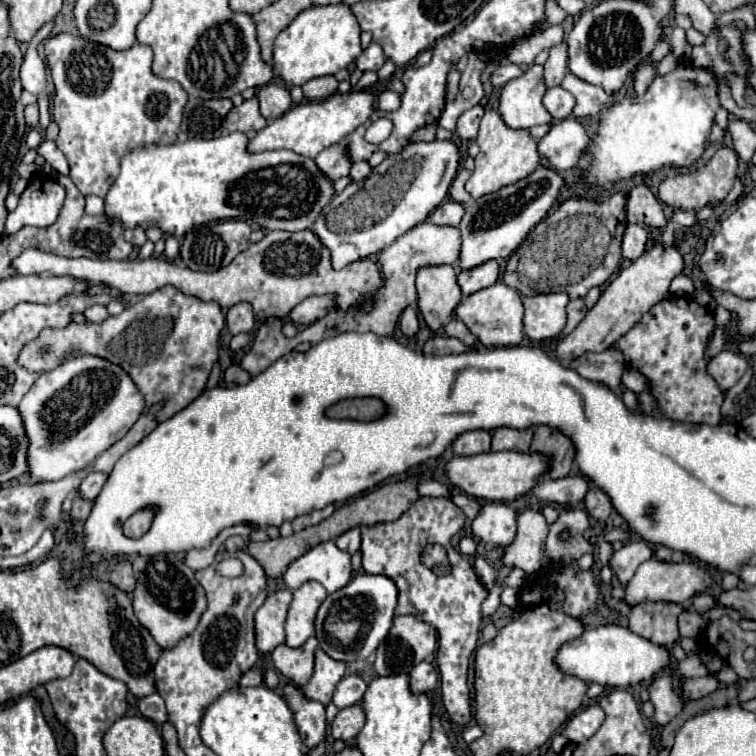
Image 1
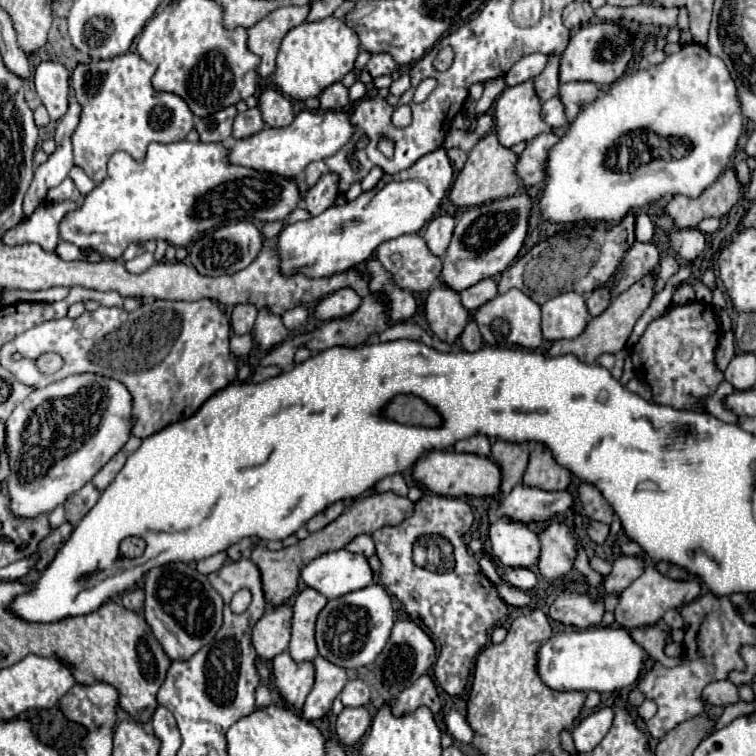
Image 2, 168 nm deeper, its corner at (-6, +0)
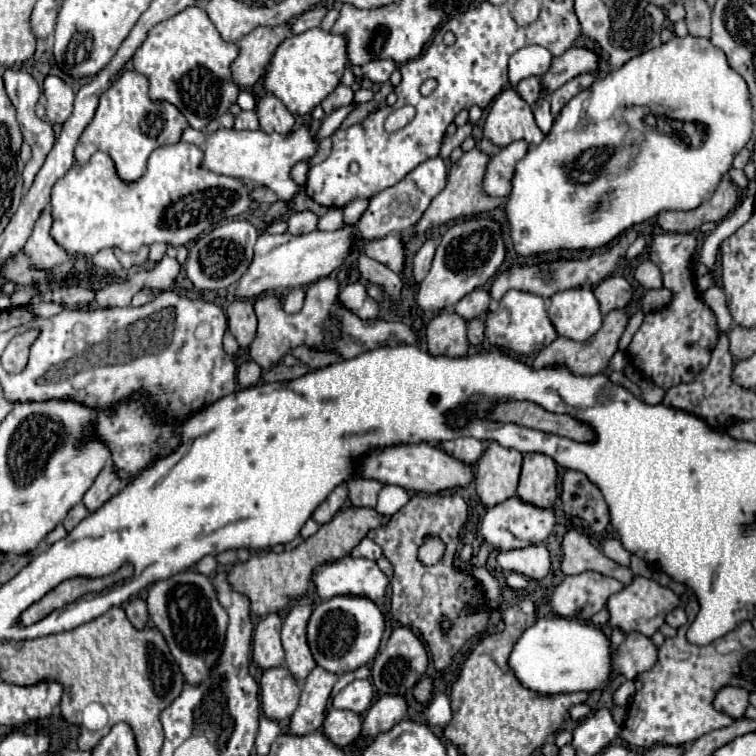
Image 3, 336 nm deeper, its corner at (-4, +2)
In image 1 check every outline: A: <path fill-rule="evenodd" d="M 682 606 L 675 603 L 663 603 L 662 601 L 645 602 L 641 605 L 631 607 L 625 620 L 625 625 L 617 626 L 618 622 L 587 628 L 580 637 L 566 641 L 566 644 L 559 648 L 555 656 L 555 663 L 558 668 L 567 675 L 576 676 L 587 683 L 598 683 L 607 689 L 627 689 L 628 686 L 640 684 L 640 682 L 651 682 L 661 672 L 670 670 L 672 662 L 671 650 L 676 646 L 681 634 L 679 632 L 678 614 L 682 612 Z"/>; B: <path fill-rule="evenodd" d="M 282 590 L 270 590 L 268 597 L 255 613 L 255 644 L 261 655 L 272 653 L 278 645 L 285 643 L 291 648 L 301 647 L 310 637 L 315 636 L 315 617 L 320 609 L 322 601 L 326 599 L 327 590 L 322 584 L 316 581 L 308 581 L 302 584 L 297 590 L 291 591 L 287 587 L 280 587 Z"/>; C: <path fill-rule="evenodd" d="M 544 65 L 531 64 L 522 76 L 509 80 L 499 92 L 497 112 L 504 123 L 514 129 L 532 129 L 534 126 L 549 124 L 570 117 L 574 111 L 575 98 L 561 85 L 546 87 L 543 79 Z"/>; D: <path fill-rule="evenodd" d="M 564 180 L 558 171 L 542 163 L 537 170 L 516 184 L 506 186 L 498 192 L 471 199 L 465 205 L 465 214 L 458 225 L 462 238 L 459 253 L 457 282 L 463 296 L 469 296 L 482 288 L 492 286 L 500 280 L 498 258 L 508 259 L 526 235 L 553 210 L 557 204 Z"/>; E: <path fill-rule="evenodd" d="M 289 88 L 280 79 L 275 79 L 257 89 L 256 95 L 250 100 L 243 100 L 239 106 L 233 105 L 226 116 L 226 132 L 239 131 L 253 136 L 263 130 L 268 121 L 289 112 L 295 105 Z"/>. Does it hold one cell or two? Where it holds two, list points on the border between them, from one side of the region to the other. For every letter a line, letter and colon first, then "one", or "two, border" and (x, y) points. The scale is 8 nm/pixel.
A: two, border (625, 626), (635, 634), (641, 635), (661, 646), (666, 646), (669, 649)
B: two, border (293, 591), (284, 620), (285, 642)
C: two, border (547, 88), (542, 96), (542, 105), (554, 121)
D: two, border (496, 260), (492, 258), (474, 267), (458, 268)
E: two, border (255, 95), (258, 100), (259, 112), (267, 121)

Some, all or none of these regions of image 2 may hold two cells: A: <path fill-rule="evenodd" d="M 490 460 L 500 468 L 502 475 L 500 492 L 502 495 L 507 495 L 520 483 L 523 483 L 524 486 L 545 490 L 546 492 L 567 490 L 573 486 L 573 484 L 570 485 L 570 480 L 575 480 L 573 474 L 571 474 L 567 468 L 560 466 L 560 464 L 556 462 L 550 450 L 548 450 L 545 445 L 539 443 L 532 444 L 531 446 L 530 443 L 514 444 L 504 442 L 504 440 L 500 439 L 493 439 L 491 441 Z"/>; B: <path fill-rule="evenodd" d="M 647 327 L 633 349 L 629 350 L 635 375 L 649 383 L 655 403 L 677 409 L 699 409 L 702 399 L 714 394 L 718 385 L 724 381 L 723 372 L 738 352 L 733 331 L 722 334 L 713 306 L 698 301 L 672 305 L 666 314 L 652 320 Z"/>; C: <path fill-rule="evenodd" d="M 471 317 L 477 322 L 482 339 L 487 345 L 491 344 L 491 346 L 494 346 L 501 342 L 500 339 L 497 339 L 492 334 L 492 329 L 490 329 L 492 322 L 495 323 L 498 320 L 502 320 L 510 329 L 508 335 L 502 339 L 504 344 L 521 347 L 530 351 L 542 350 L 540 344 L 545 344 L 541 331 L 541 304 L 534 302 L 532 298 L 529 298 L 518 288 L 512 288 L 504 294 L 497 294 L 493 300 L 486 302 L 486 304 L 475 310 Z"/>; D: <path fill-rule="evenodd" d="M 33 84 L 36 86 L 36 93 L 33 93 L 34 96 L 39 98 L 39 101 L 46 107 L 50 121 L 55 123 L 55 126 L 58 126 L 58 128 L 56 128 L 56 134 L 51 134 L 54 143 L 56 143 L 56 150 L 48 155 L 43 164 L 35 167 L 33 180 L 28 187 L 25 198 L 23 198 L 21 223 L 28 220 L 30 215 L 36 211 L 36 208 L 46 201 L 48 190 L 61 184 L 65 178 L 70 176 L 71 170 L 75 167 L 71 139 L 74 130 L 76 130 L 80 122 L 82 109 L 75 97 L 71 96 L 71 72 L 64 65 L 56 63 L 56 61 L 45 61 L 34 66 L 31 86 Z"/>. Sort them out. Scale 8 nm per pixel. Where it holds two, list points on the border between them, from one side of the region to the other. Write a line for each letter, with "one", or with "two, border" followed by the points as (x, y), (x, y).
A: two, border (531, 446), (529, 448), (527, 464), (523, 471), (522, 482)
B: two, border (722, 334), (714, 352), (715, 365), (722, 372)
C: one
D: two, border (70, 94), (67, 109), (55, 123)

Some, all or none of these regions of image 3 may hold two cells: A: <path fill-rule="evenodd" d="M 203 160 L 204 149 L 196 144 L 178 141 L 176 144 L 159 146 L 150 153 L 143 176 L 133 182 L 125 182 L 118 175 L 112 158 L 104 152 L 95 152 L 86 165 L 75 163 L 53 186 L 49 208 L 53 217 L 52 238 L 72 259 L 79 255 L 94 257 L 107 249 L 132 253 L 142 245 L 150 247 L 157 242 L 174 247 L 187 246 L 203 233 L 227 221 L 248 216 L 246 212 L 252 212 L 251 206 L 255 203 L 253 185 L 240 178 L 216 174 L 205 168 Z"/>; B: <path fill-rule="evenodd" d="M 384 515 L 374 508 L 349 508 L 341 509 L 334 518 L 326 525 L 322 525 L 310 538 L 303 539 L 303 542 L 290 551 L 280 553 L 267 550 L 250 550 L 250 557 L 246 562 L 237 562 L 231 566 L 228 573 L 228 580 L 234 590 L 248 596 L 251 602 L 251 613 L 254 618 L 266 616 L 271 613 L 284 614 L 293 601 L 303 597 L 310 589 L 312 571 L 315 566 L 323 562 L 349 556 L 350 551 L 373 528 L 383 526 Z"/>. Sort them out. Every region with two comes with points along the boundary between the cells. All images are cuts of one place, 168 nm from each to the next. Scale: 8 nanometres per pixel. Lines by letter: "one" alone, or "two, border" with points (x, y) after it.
A: one
B: one

